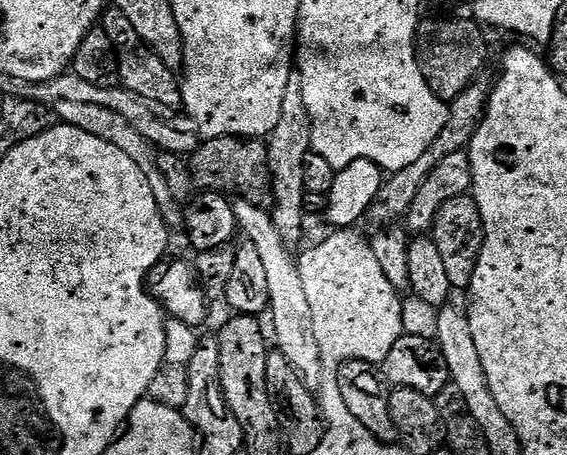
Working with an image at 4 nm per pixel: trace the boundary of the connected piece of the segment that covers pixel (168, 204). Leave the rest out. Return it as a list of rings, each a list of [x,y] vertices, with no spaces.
[[[60,101],[57,103],[56,115],[57,118],[58,115],[62,118],[59,120],[65,126],[84,129],[84,133],[92,133],[92,137],[100,137],[100,141],[108,141],[108,145],[116,145],[116,149],[128,153],[128,157],[132,157],[132,161],[136,161],[140,173],[144,173],[144,177],[152,189],[152,197],[156,197],[156,205],[160,209],[166,226],[171,229],[183,226],[184,207],[183,204],[174,200],[172,189],[168,189],[168,181],[164,181],[164,173],[160,173],[158,168],[159,152],[154,144],[144,137],[140,137],[139,131],[125,117],[120,117],[120,113],[115,113],[113,109],[104,109],[104,105],[74,103],[72,101]]]

